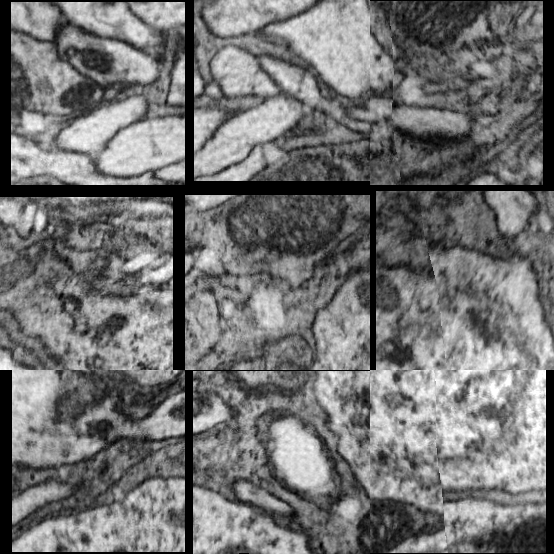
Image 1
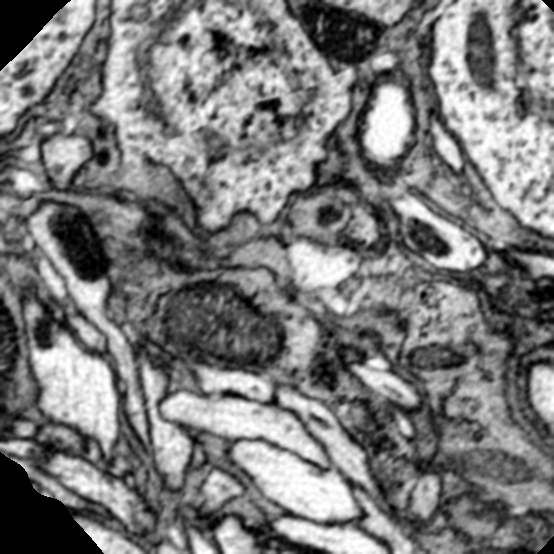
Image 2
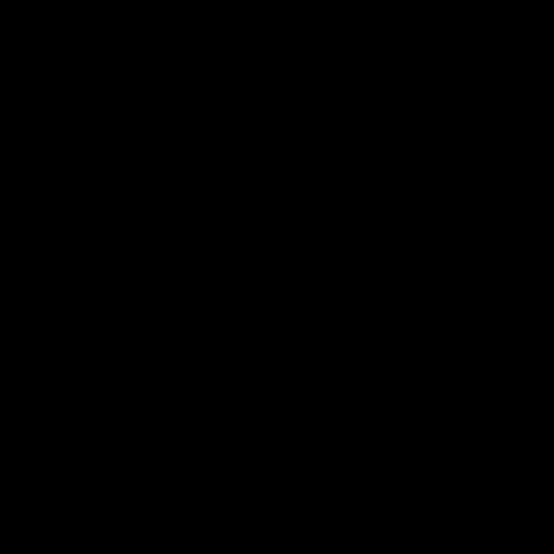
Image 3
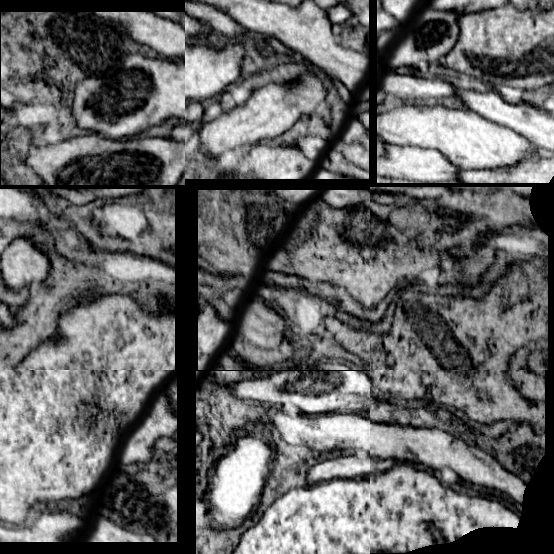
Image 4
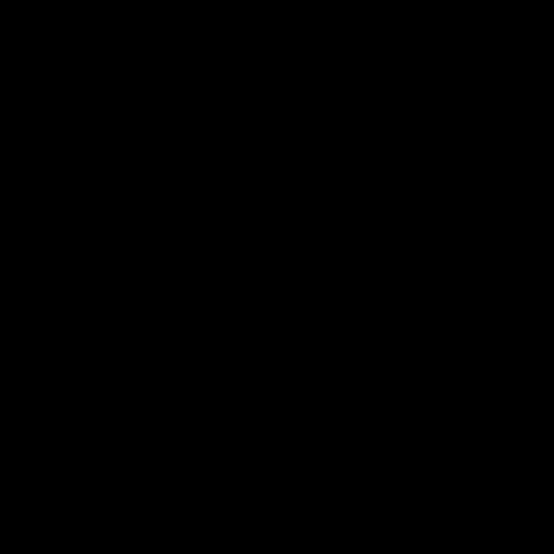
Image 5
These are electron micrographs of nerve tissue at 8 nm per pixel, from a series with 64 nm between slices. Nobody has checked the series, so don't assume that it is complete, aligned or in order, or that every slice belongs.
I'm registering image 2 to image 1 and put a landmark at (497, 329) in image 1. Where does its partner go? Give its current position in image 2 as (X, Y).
(143, 84)

